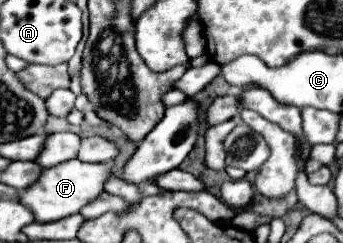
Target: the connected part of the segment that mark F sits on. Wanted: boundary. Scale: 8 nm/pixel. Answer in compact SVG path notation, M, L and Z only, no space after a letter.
M68 160L64 164L52 166L44 170L44 176L32 186L20 192L20 202L26 204L38 222L54 222L62 220L66 216L78 214L82 206L90 204L104 192L104 184L112 178L112 166L110 164L90 164L80 160Z

